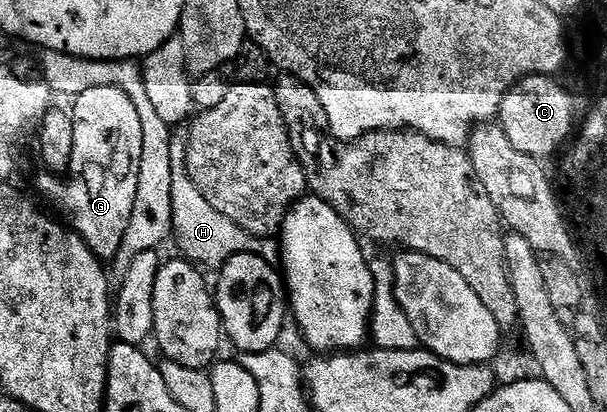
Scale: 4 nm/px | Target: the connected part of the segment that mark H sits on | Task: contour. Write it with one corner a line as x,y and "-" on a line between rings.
178,127
171,132
170,142
172,143
172,223
174,231
173,240
178,240
182,248
181,256
195,266
215,265
221,267
228,259
232,259
241,253
254,253
264,260
274,263
280,257
280,245
277,240
269,237
253,237
248,235
232,219
224,219
204,195
200,195
200,187
192,183
192,175
188,175
188,139
190,138
189,128

